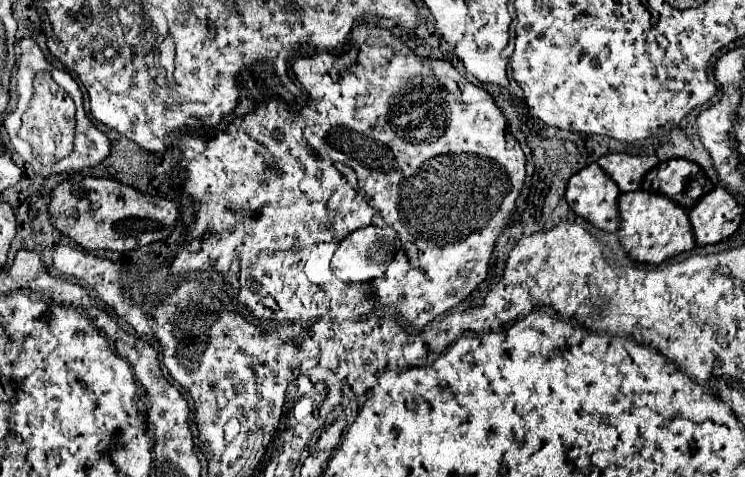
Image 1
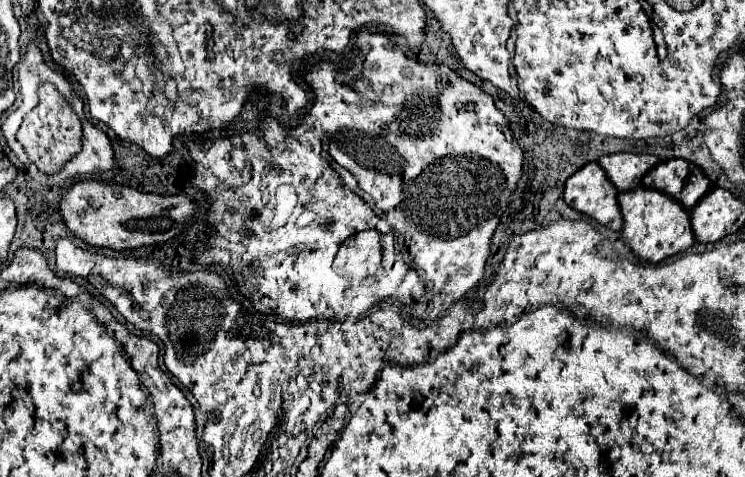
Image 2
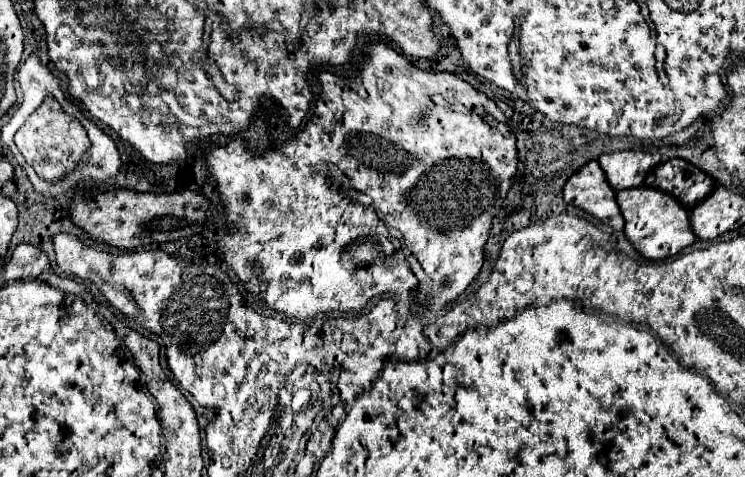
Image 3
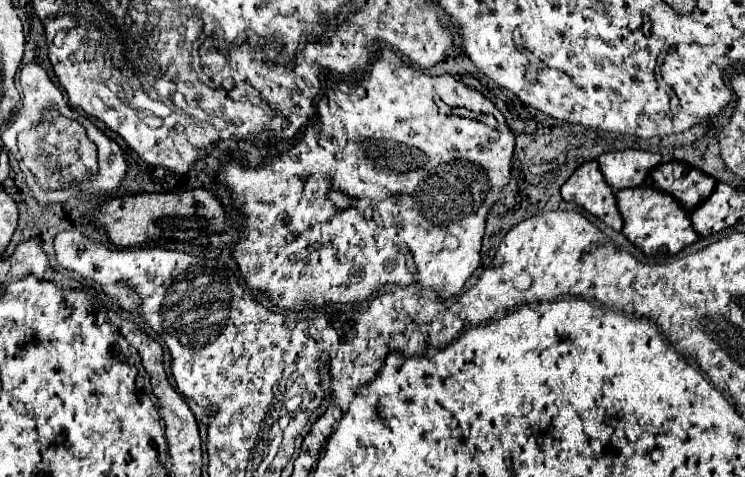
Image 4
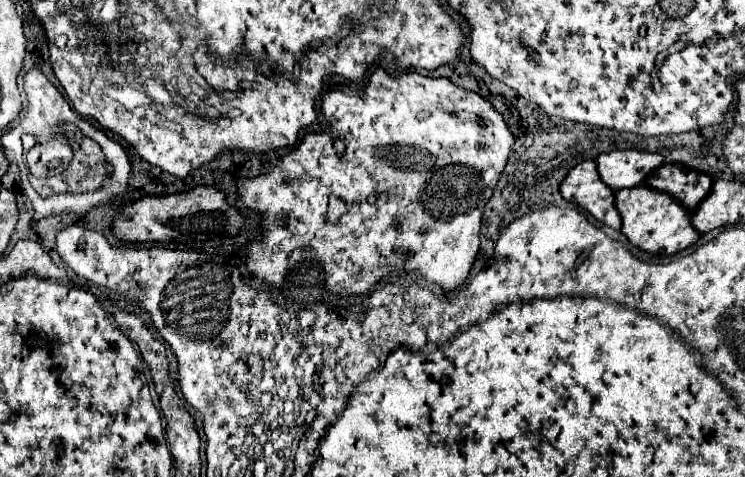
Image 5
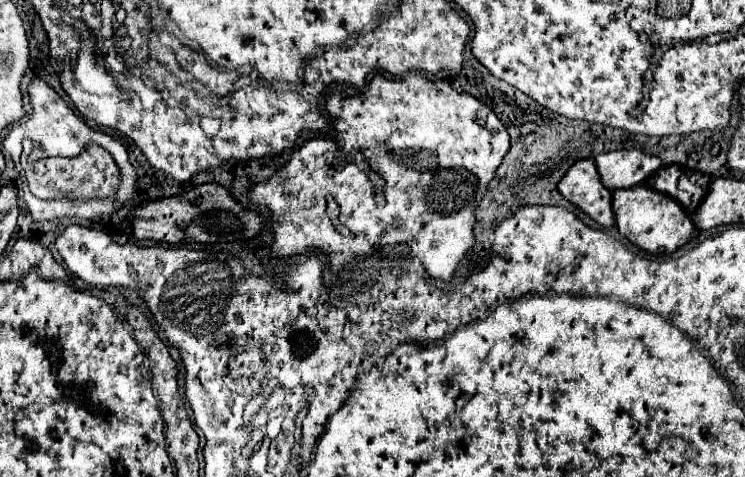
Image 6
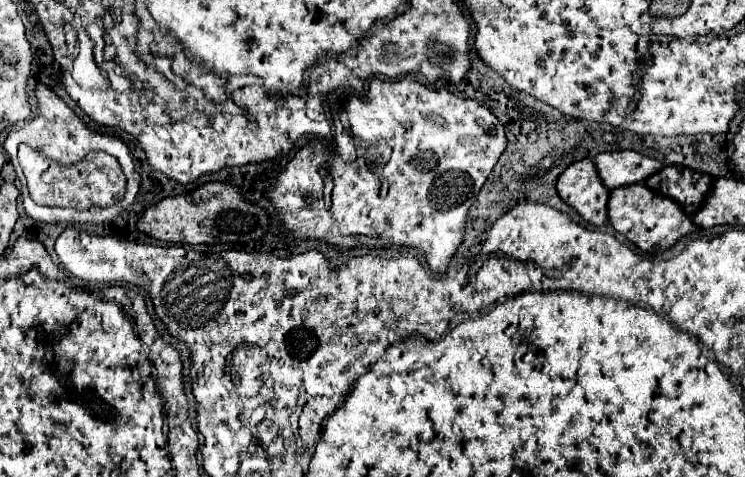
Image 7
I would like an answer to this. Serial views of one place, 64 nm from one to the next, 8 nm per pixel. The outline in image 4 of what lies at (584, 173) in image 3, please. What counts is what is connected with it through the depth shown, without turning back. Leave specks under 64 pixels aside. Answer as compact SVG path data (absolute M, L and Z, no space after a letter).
M596 160L582 164L562 186L562 198L582 206L614 230L622 230L622 216L616 208L612 188L604 182Z

